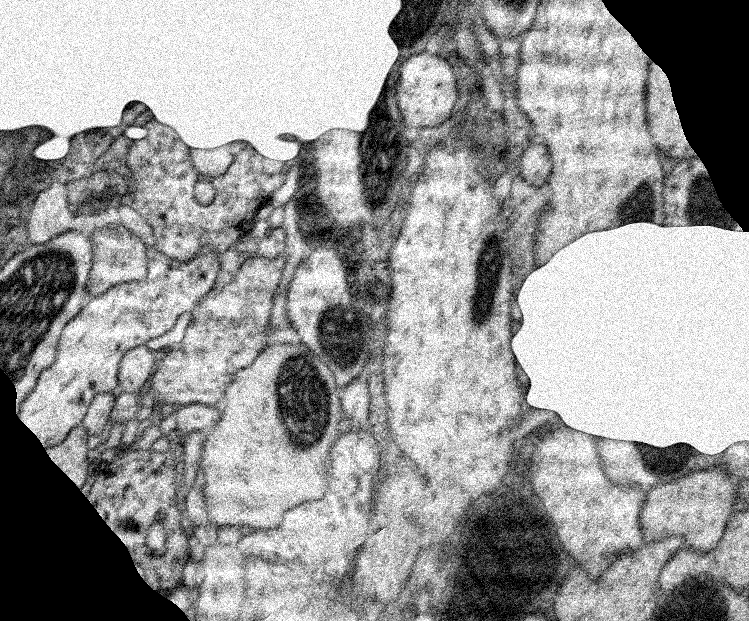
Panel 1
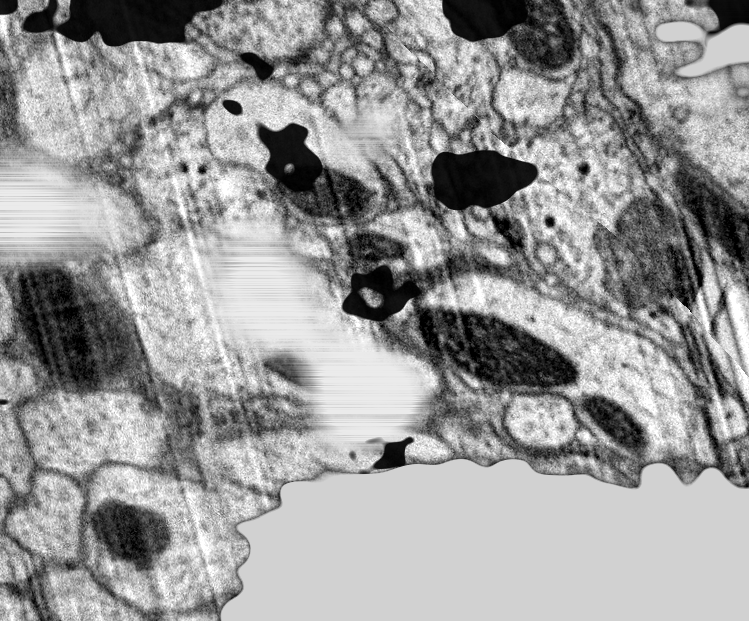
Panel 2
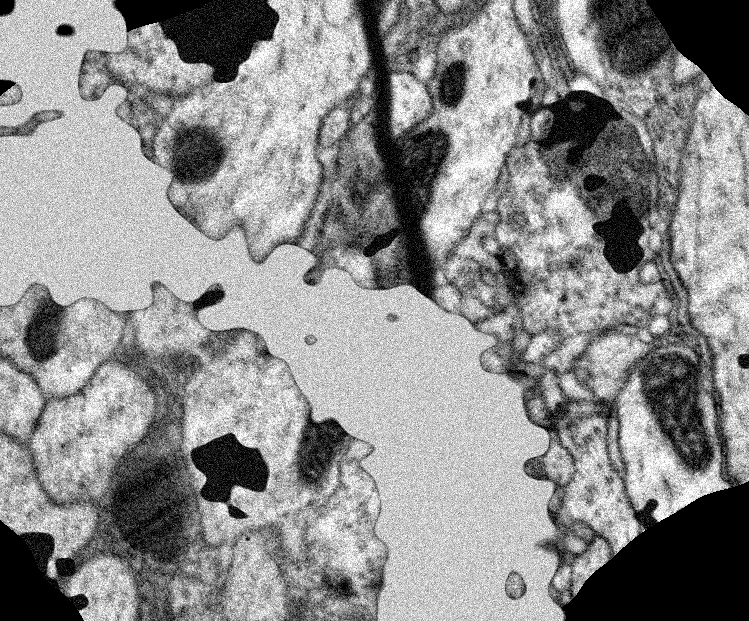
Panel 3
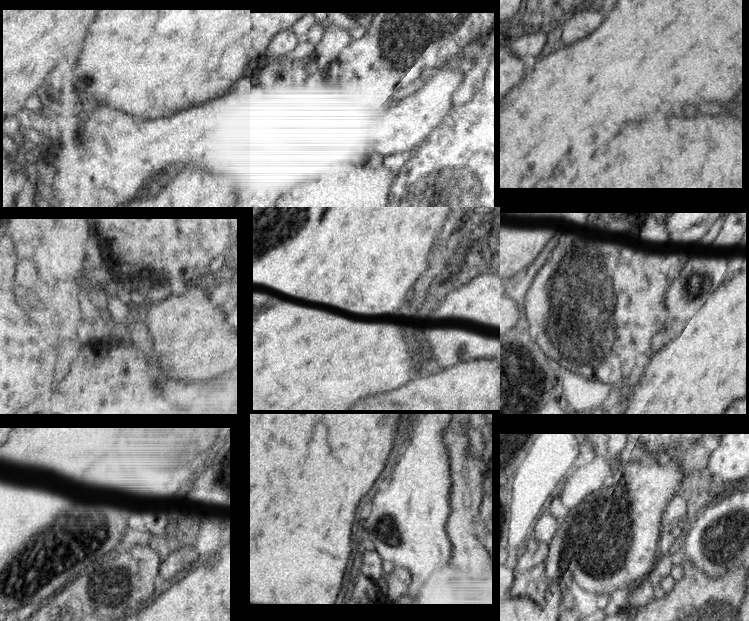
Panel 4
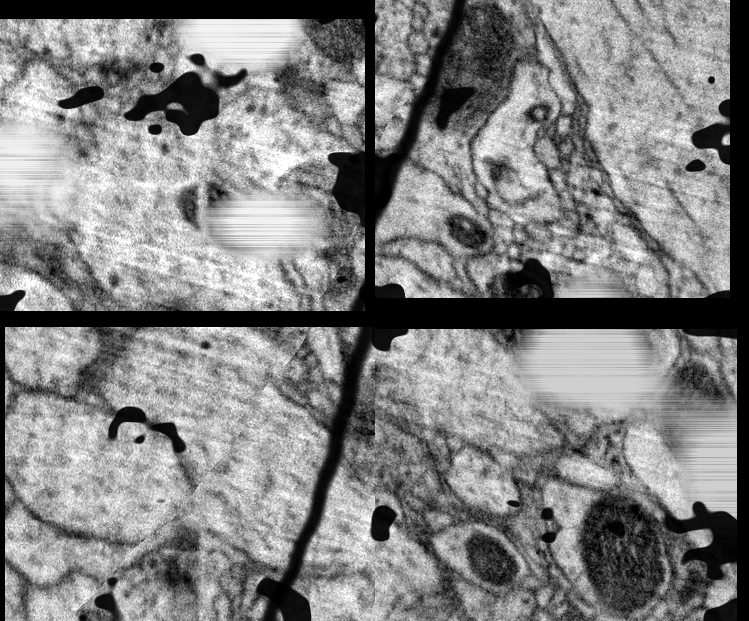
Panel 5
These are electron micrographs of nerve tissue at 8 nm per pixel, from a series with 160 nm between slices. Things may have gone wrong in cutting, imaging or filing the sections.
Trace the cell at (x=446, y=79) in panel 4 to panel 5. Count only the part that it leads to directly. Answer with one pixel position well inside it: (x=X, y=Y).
(x=380, y=101)

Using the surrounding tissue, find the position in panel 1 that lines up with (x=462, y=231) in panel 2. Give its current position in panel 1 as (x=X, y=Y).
(x=283, y=238)

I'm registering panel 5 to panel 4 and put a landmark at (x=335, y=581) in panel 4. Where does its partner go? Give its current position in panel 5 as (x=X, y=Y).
(x=603, y=150)

